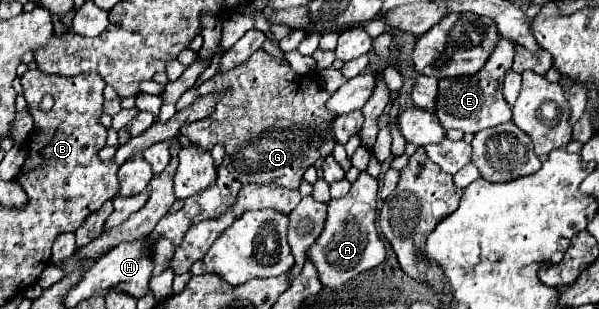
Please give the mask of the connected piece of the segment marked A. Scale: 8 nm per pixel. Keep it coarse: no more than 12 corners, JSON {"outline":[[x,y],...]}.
{"outline":[[362,173],[328,203],[306,251],[324,287],[374,269],[378,181]]}

